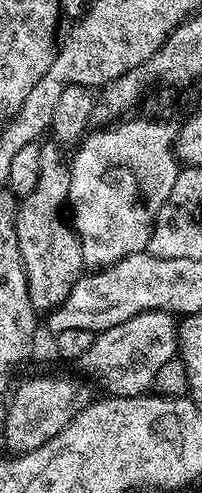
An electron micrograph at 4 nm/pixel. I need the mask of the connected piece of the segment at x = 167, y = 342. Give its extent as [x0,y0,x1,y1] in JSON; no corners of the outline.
[84,312,180,396]

